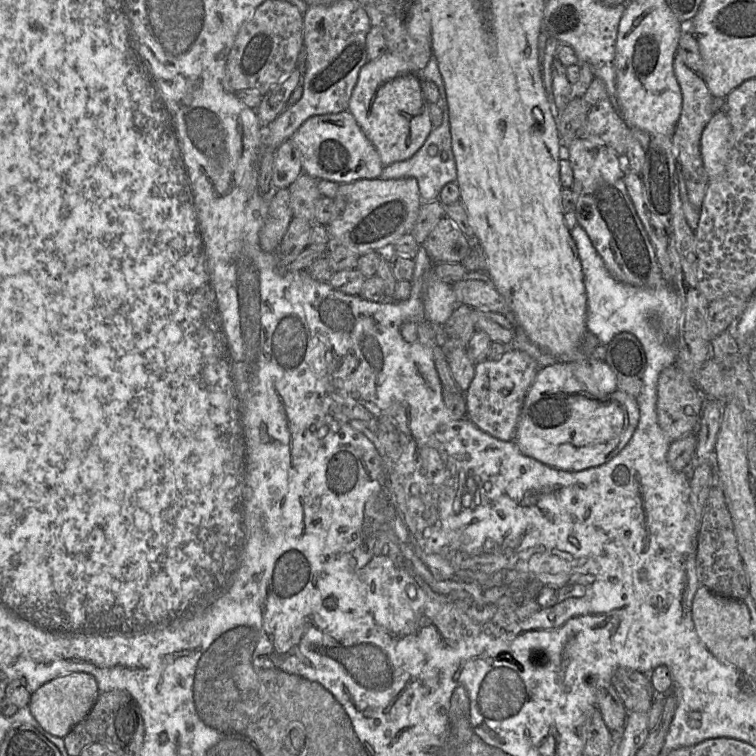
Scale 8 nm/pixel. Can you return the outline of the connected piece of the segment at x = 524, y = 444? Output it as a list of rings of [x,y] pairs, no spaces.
[[[558,361],[539,369],[524,400],[514,442],[526,456],[565,471],[596,467],[616,456],[630,441],[640,418],[637,401],[617,389],[611,394],[593,394],[575,377],[572,367]]]

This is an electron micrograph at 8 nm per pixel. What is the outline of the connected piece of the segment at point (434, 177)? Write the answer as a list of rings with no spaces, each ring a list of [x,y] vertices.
[[[433,55],[425,68],[420,72],[420,75],[423,79],[435,83],[439,89],[440,98],[438,99],[437,103],[443,111],[442,122],[440,126],[431,131],[424,144],[411,158],[384,166],[380,177],[382,179],[416,179],[420,198],[422,203],[425,203],[438,200],[439,193],[443,186],[449,182],[456,181],[457,168],[451,147],[450,120],[446,91],[441,73],[439,71],[438,62]]]

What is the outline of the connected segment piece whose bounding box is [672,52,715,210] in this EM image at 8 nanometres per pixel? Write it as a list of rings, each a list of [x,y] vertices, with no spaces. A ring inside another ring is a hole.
[[[678,52],[674,57],[674,74],[682,91],[683,102],[680,117],[672,135],[672,142],[677,163],[682,167],[689,201],[700,210],[709,183],[701,156],[700,140],[705,126],[715,114],[712,110],[712,102],[715,98],[709,91],[705,80],[686,65]]]

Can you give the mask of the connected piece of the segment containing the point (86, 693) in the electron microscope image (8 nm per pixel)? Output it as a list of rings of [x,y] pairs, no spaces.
[[[84,672],[53,679],[31,694],[28,707],[38,723],[50,734],[64,738],[92,710],[100,691],[96,679]]]

